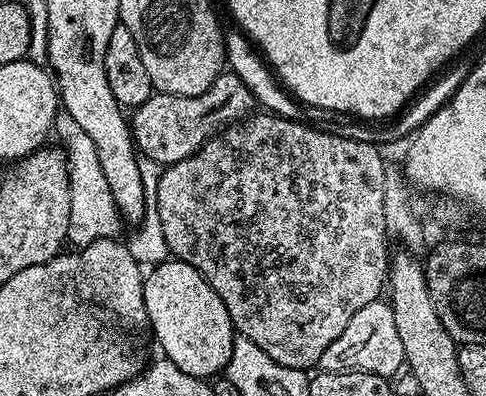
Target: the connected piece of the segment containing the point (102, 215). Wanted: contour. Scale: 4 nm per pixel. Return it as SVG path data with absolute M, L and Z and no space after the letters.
M64 110L57 113L55 136L62 140L60 143L69 162L71 222L68 243L73 246L84 246L96 240L120 237L123 221L115 206L115 198L111 198L111 186L107 186L107 177L103 174L103 165L99 162L95 142L91 142L91 137L83 131L83 126L79 126L79 122L75 122L75 118L71 118Z

